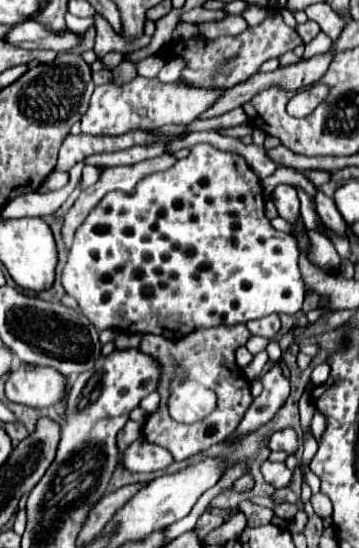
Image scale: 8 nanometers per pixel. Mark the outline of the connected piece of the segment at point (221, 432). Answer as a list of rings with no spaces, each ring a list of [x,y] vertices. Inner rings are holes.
[[[233,324],[233,326],[219,326],[219,328],[207,328],[199,332],[191,332],[191,336],[185,336],[183,340],[167,340],[163,336],[145,334],[141,340],[139,350],[155,356],[161,360],[161,372],[167,372],[165,378],[161,378],[161,384],[157,392],[161,394],[161,406],[157,412],[149,414],[143,424],[143,436],[167,448],[175,460],[185,460],[187,456],[197,454],[199,450],[207,450],[211,444],[225,440],[233,430],[239,426],[239,420],[243,418],[245,410],[251,406],[253,396],[249,390],[249,380],[241,372],[241,368],[235,364],[235,348],[243,346],[249,338],[249,330],[245,324]],[[179,368],[187,368],[187,376],[191,380],[199,382],[205,388],[211,388],[219,396],[219,404],[211,416],[207,416],[203,422],[197,422],[193,426],[179,424],[171,420],[167,412],[167,400],[171,392],[171,376],[179,372]]]

